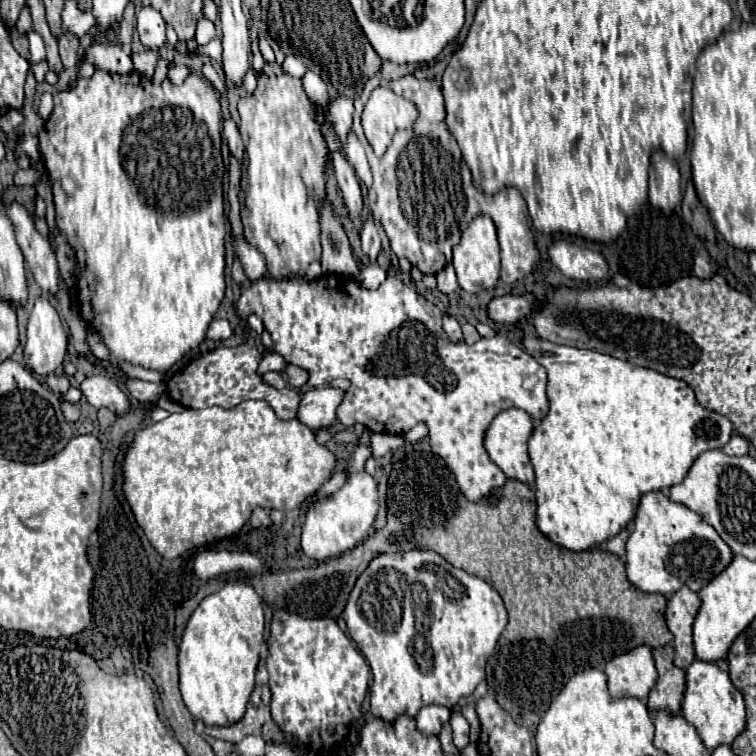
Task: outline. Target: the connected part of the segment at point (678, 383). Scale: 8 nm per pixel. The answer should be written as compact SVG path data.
M528 337L524 341L524 345L526 345L526 351L530 355L534 355L534 359L538 359L538 363L548 371L548 399L550 399L548 415L542 419L542 423L534 429L532 437L528 439L528 453L530 453L530 461L534 465L534 471L536 471L536 503L538 503L536 525L550 541L554 541L554 543L558 543L570 551L586 551L586 549L600 545L600 543L612 539L614 535L618 535L634 519L640 497L644 493L668 491L672 485L680 483L688 475L692 463L696 461L696 457L700 453L704 453L708 449L722 449L728 443L728 439L732 437L732 423L724 415L704 409L696 401L692 387L682 379L674 379L674 377L668 377L668 375L658 373L654 369L632 365L632 363L616 359L612 355L604 355L604 353L588 351L588 349L566 347L566 345L556 345L556 343L544 341L540 337L534 337L534 339Z

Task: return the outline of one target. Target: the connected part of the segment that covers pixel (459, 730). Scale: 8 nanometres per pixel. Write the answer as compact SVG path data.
M450 709L450 725L452 725L452 731L454 731L454 745L458 747L458 749L462 749L462 747L466 747L466 743L468 743L468 723L466 723L466 719L462 717L462 713L460 711L456 711L456 709Z

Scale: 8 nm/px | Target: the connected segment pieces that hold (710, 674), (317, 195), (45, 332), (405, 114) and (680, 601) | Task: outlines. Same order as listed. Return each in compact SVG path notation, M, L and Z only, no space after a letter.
M696 659L686 669L686 691L682 703L682 715L688 723L692 723L706 745L706 749L714 751L718 745L732 745L732 741L746 727L746 707L742 693L730 681L730 675L722 671L716 663L704 663Z
M276 62L266 63L261 74L254 93L246 101L238 103L240 113L238 129L244 141L242 163L246 165L248 175L248 187L244 191L244 201L240 209L244 223L244 239L264 255L270 277L274 279L298 277L306 273L310 263L321 258L322 249L318 239L318 201L326 195L324 163L328 155L326 145L322 143L322 133L318 131L318 123L314 123L310 99L304 93L300 79L286 75L281 65Z
M46 295L38 297L28 321L28 337L24 345L24 365L34 375L54 373L66 355L66 331L62 329L58 311Z
M376 87L370 93L362 111L362 129L374 153L381 156L398 129L410 129L418 119L416 107L386 87Z
M682 587L676 591L666 607L666 623L674 635L674 665L686 669L694 661L694 647L692 647L692 623L700 609L698 593Z

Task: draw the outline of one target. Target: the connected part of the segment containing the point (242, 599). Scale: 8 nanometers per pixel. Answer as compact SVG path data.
M226 583L220 591L204 597L188 619L178 651L180 693L194 719L208 725L232 725L242 719L250 693L254 691L254 675L260 663L260 647L264 645L264 611L260 595L248 583Z

